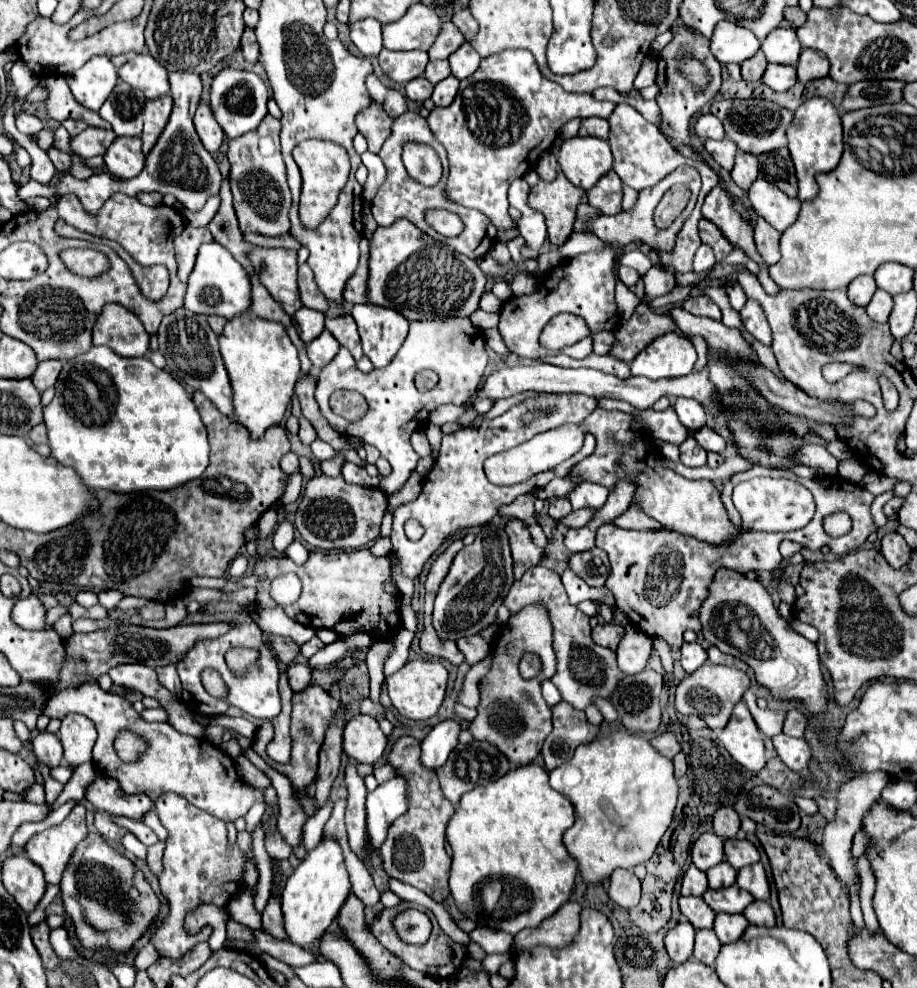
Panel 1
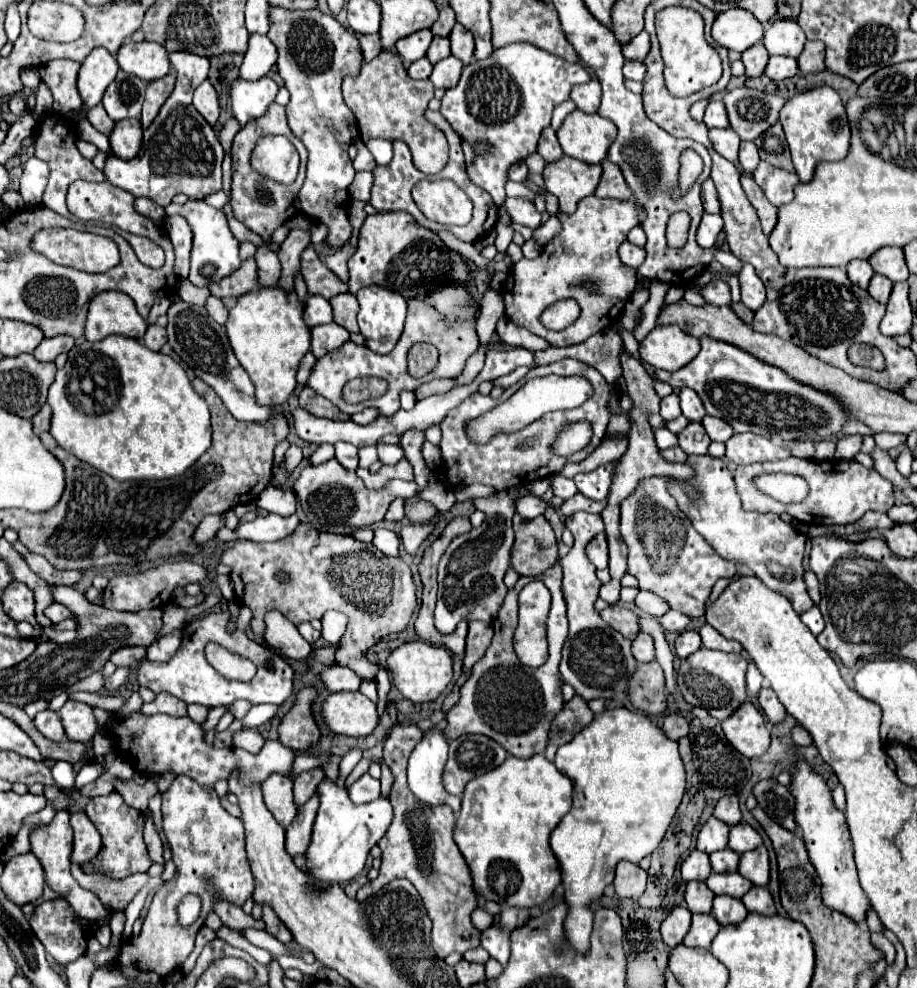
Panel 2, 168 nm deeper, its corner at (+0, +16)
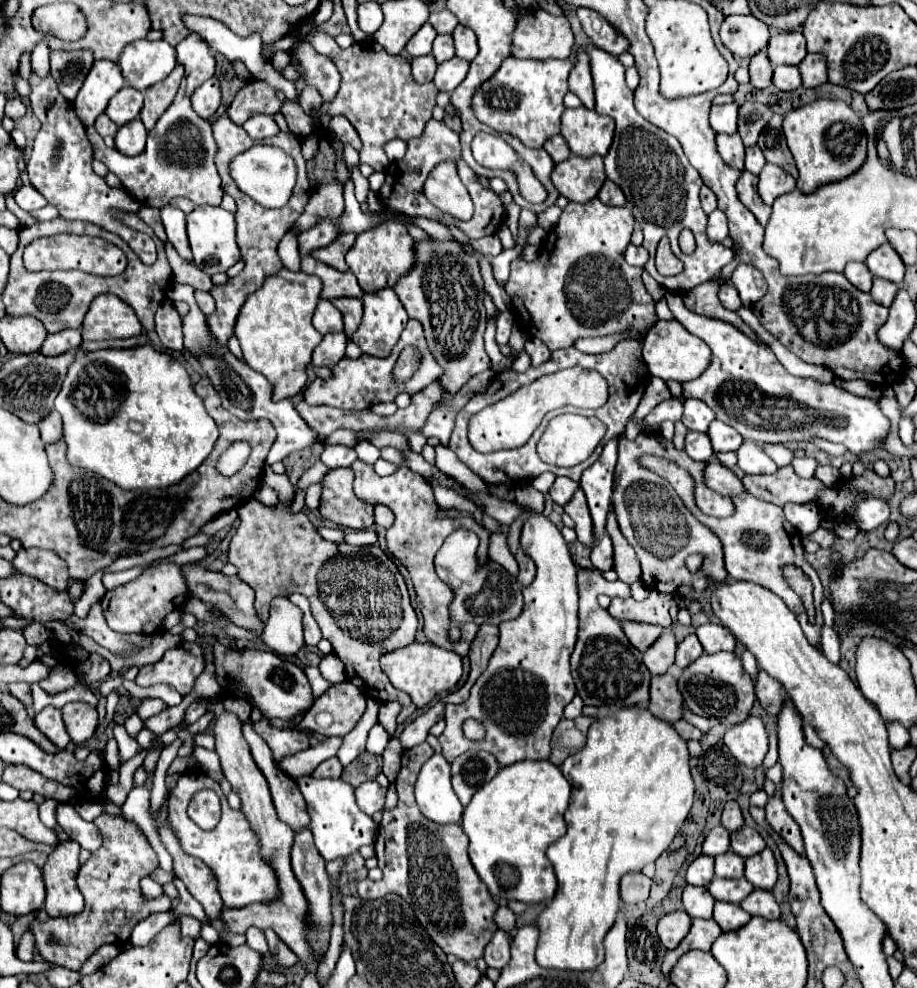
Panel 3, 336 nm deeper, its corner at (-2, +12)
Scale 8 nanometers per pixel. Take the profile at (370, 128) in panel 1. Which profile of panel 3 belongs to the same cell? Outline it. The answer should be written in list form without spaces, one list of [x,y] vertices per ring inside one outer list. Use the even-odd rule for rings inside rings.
[[[309,16],[303,26],[309,28],[309,36],[313,48],[319,54],[325,54],[331,58],[341,74],[341,88],[333,102],[324,103],[313,117],[314,122],[323,129],[328,129],[329,122],[335,114],[343,114],[353,128],[357,130],[363,148],[359,150],[361,164],[369,164],[373,170],[383,172],[385,168],[385,156],[383,156],[383,144],[389,140],[405,140],[419,138],[423,134],[423,128],[427,120],[431,118],[431,110],[435,106],[437,88],[433,82],[417,84],[411,76],[411,64],[401,54],[391,56],[387,54],[373,38],[367,38],[363,42],[355,42],[351,48],[343,50],[335,42],[333,36],[319,30],[315,26],[315,18]]]

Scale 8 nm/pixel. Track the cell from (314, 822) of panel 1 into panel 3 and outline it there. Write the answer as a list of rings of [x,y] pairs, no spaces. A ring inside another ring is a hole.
[[[377,722],[371,730],[369,730],[369,738],[367,738],[367,752],[371,752],[371,754],[381,754],[383,750],[385,750],[385,746],[387,746],[387,742],[389,742],[389,734],[387,734],[387,730]]]

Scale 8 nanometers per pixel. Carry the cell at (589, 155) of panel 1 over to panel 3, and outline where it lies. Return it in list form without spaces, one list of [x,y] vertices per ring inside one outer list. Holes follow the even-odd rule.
[[[585,106],[563,112],[561,136],[575,156],[605,156],[613,140],[613,130],[615,122],[609,116],[601,116]]]

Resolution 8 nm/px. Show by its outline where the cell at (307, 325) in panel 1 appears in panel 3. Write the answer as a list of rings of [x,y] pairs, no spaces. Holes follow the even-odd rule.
[[[321,300],[321,302],[317,304],[315,314],[313,314],[313,326],[315,326],[321,334],[341,332],[341,330],[343,330],[341,312],[339,312],[329,300]]]

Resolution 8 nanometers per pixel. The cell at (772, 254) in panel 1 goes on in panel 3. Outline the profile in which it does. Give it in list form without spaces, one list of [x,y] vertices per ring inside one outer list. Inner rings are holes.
[[[743,172],[743,176],[737,182],[737,194],[739,200],[755,214],[755,218],[761,222],[761,226],[767,226],[767,220],[771,218],[771,208],[763,204],[759,192],[757,192],[757,176],[751,172]]]

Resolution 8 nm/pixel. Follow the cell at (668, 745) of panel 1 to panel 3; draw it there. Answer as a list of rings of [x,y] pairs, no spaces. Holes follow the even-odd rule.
[[[677,720],[677,722],[673,724],[673,728],[677,730],[677,734],[679,734],[683,740],[699,740],[699,738],[701,738],[701,730],[695,728],[695,726],[691,726],[691,724],[687,724],[685,720]]]

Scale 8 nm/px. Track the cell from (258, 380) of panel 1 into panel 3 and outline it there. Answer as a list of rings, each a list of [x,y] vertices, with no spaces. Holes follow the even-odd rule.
[[[283,268],[279,274],[269,276],[265,284],[245,300],[237,316],[235,336],[241,344],[243,360],[271,382],[273,402],[293,398],[307,382],[305,370],[311,362],[311,352],[323,338],[311,324],[315,306],[319,302],[319,292],[319,278]]]

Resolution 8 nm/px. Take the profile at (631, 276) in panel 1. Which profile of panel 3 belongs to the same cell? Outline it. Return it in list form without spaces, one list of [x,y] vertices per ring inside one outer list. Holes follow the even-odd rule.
[[[629,244],[627,250],[625,250],[625,260],[631,264],[631,266],[645,266],[645,262],[649,260],[649,252],[643,248],[643,246],[633,246]]]

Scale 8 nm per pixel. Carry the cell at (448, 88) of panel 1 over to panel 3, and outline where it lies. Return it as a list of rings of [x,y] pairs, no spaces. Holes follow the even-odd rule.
[[[453,56],[451,60],[443,62],[443,64],[437,68],[437,74],[435,74],[435,78],[433,78],[433,84],[435,84],[441,92],[451,94],[451,92],[465,80],[467,70],[469,70],[469,62],[457,58],[457,56]]]

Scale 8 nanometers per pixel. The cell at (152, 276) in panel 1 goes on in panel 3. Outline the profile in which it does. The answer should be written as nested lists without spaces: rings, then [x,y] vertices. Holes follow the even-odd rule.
[[[33,74],[29,84],[31,84],[31,96],[29,96],[31,108],[33,108],[35,116],[41,120],[41,130],[35,138],[33,152],[27,162],[27,174],[29,174],[31,184],[47,198],[49,204],[53,204],[59,210],[61,218],[91,222],[95,226],[105,228],[105,230],[121,236],[131,246],[131,250],[141,258],[141,262],[153,264],[157,260],[157,248],[155,248],[153,238],[123,226],[121,222],[113,220],[109,214],[111,208],[119,208],[125,212],[137,212],[141,208],[141,204],[135,198],[131,198],[125,190],[107,186],[107,182],[93,172],[91,142],[87,140],[85,128],[83,128],[81,120],[77,118],[73,106],[67,104],[67,100],[63,100],[63,96],[59,94],[55,80],[53,78],[43,80]]]

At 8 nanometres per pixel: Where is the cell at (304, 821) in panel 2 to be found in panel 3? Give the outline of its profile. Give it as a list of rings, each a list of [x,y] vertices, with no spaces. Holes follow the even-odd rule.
[[[303,828],[303,832],[295,834],[295,842],[291,848],[291,864],[293,864],[293,872],[309,900],[309,912],[311,912],[311,930],[309,930],[309,940],[311,946],[317,952],[325,952],[329,946],[329,932],[331,932],[331,924],[333,924],[333,916],[331,916],[331,880],[329,874],[325,870],[325,860],[319,856],[313,840],[311,840],[311,830]]]

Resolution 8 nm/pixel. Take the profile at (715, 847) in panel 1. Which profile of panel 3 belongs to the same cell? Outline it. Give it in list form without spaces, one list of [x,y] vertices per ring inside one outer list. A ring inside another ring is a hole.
[[[715,826],[703,842],[703,854],[717,856],[727,850],[729,850],[729,832],[723,826]]]

